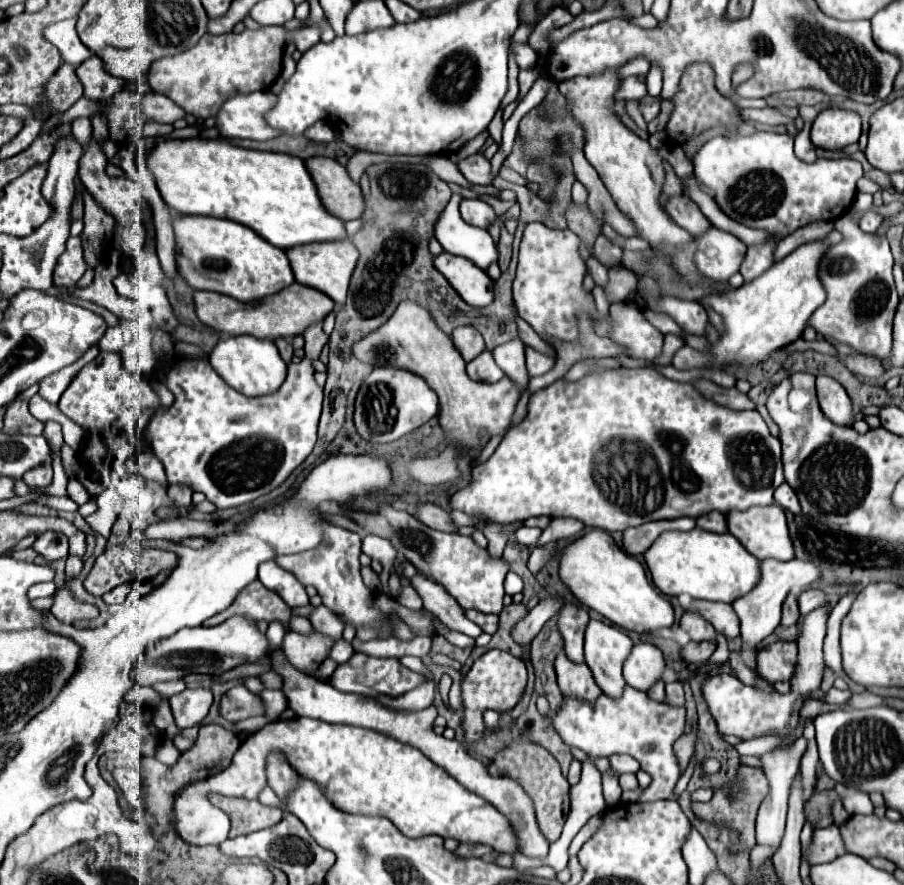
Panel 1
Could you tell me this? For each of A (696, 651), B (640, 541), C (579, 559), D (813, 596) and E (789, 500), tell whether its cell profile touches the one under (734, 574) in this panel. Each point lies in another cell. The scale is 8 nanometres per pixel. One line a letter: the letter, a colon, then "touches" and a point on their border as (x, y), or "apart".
A: apart
B: touches (665, 532)
C: touches (657, 588)
D: apart
E: apart

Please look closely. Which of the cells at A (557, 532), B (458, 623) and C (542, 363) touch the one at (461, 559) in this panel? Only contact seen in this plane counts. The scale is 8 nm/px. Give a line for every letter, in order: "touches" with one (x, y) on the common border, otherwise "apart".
A: apart
B: touches (443, 587)
C: apart

